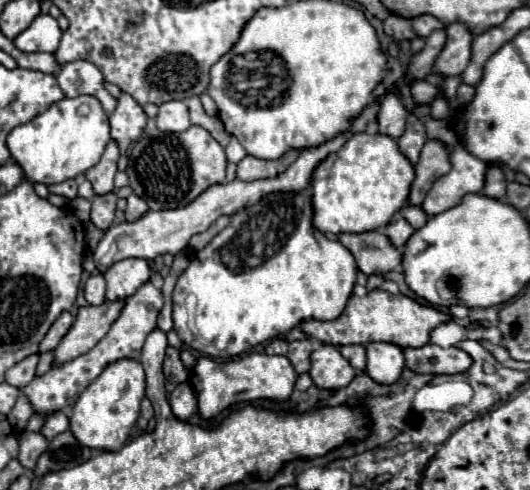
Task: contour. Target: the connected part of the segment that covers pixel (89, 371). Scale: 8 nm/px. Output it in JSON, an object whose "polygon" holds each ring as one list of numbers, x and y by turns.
{"polygon":[[146,282,146,286,140,286,130,298,126,298,120,316,114,320,108,334,90,352,74,358,72,362,64,364,62,368,48,370,44,376,34,378,34,382,30,382,30,386,22,388,26,398,30,398,30,404,34,406,34,410,36,412,62,410,64,406,72,404,78,398,78,394,84,392,84,388,102,374,102,370,106,366,110,366,122,358,138,360,146,336,150,334,150,330,156,328,156,318,158,318,162,306,164,306,164,296,160,290,156,290,152,286,152,282]]}

